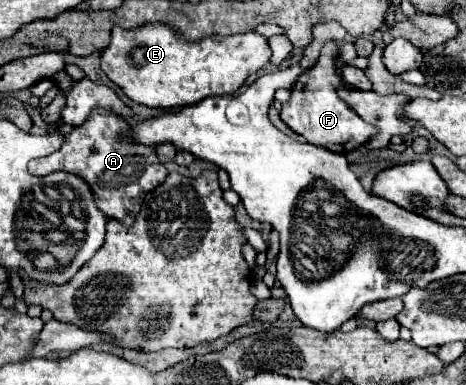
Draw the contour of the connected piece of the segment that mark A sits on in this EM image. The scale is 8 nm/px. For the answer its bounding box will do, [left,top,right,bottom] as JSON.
[28,109,168,227]

